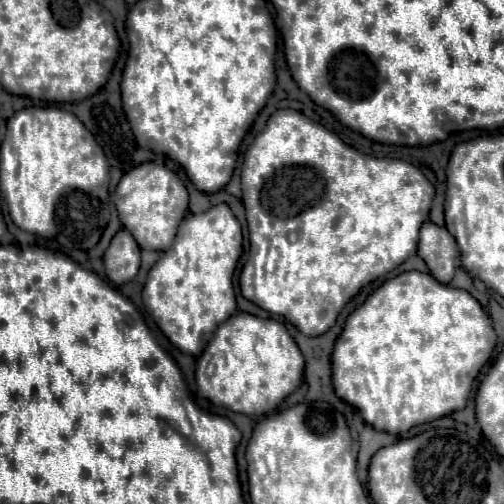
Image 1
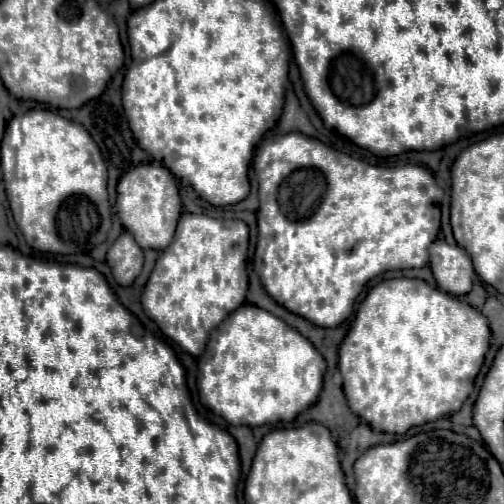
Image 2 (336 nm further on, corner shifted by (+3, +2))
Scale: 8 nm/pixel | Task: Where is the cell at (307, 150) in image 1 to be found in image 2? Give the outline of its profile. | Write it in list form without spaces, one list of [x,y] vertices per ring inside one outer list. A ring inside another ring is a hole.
[[[286,133],[264,139],[254,157],[254,171],[258,175],[258,245],[256,245],[256,271],[260,275],[260,281],[266,289],[266,293],[282,305],[286,311],[300,315],[308,321],[312,321],[318,327],[338,327],[354,309],[354,301],[360,295],[360,291],[366,287],[366,283],[386,271],[400,271],[400,269],[412,269],[412,267],[424,267],[428,263],[428,247],[438,237],[440,231],[440,201],[442,201],[442,189],[436,185],[432,173],[426,167],[420,165],[381,166],[372,165],[344,155],[318,139],[306,137],[302,133]]]

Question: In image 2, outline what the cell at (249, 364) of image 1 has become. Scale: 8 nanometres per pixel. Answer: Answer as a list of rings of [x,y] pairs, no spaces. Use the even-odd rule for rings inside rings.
[[[242,305],[230,313],[210,335],[204,355],[198,358],[198,391],[200,401],[230,425],[260,427],[268,423],[294,421],[304,409],[318,401],[326,363],[314,345],[296,329],[286,325],[280,317],[256,307]]]

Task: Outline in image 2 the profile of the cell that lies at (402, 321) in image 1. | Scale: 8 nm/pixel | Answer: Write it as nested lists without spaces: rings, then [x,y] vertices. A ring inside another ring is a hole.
[[[394,277],[394,279],[386,279],[386,281],[380,281],[378,285],[374,285],[368,295],[364,297],[364,301],[360,303],[358,307],[358,313],[356,313],[356,319],[348,331],[348,335],[344,337],[342,345],[340,345],[340,361],[338,361],[338,367],[340,367],[340,373],[344,377],[344,393],[348,397],[348,405],[350,409],[354,411],[354,414],[358,416],[361,421],[370,423],[372,429],[376,431],[390,431],[390,433],[406,433],[410,427],[416,427],[416,425],[424,425],[424,423],[430,423],[430,421],[436,421],[440,417],[446,417],[446,415],[452,415],[456,413],[464,401],[468,399],[468,395],[474,391],[474,379],[476,375],[480,373],[480,367],[484,363],[484,357],[486,357],[486,351],[488,351],[488,345],[490,345],[490,327],[488,327],[488,319],[474,307],[458,301],[456,297],[450,297],[448,293],[442,293],[440,289],[434,289],[430,287],[426,281],[422,279],[408,279],[408,277]]]

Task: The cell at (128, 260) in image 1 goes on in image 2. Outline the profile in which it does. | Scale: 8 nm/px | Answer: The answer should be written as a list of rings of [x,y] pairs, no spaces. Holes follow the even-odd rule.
[[[122,233],[114,245],[108,249],[106,253],[106,263],[112,269],[112,277],[118,285],[128,287],[134,283],[134,279],[140,275],[142,271],[142,263],[144,263],[144,253],[142,249],[136,245],[134,237],[130,237],[130,233]]]

